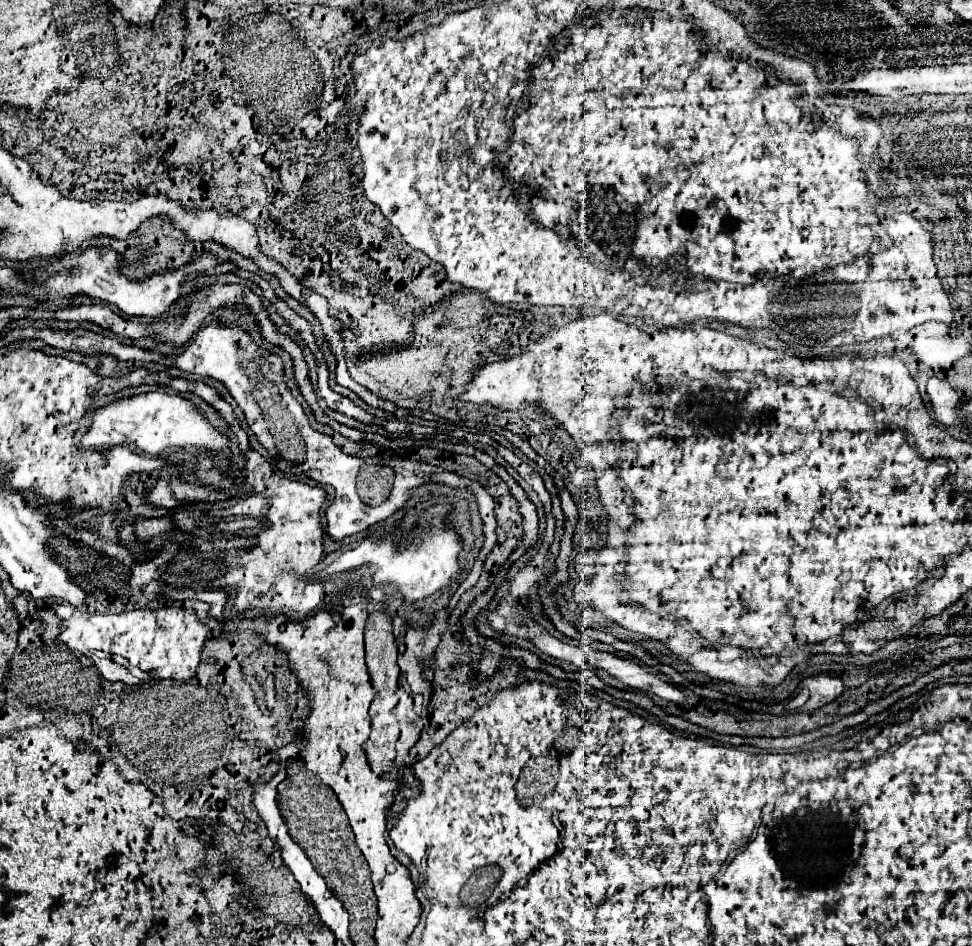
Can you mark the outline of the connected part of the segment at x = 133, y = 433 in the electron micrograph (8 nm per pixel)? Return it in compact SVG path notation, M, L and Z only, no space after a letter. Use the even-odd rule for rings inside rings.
M143 392L137 396L117 398L101 408L91 410L91 426L81 438L83 448L105 450L111 446L137 446L149 456L165 456L169 452L177 452L179 448L205 448L211 454L229 454L231 442L229 436L217 430L203 414L203 410L187 398L167 392Z

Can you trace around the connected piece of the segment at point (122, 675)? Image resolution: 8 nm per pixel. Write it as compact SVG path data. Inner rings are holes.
M53 606L65 630L59 640L93 660L99 672L115 682L139 684L147 678L189 680L199 664L199 654L211 630L191 610L167 606L159 610L131 610L123 614L97 614L85 606Z

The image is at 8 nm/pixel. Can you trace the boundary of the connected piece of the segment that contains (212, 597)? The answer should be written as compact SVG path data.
M203 591L203 602L206 602L210 609L208 615L212 618L219 618L219 612L223 612L224 606L230 596L226 591Z

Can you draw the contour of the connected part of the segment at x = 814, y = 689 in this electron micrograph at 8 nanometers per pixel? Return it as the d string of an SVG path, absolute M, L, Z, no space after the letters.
M821 672L817 676L807 676L803 680L805 688L809 690L809 700L801 706L801 712L817 710L829 702L833 702L843 692L843 682L837 674Z

